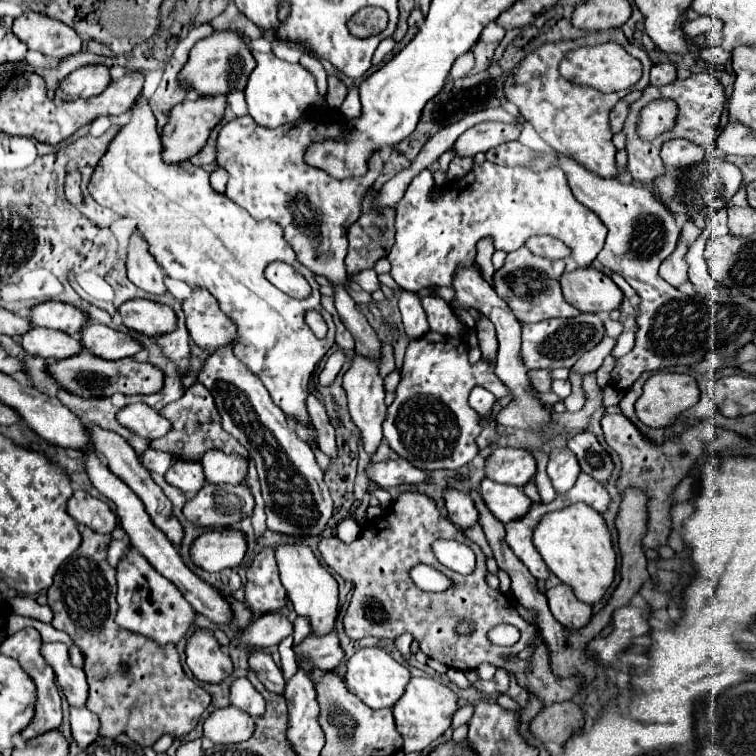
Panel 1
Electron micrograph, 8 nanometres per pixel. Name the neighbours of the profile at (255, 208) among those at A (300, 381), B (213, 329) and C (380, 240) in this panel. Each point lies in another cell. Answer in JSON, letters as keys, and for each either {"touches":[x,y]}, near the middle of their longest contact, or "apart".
{"A":{"touches":[279,225]},"B":"apart","C":{"touches":[347,236]}}

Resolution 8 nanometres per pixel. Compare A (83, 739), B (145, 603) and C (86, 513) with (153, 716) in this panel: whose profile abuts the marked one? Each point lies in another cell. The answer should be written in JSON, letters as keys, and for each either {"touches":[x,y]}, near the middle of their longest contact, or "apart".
{"A":{"touches":[96,716]},"B":{"touches":[130,630]},"C":{"touches":[92,529]}}

